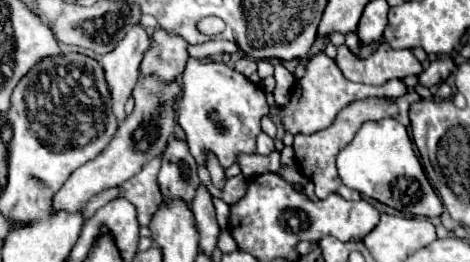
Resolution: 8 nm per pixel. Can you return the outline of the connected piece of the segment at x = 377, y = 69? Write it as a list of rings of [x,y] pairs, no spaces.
[[[386,42],[366,58],[356,56],[348,46],[338,46],[336,64],[342,74],[352,82],[364,84],[384,84],[392,78],[406,78],[410,74],[420,74],[422,64],[414,58],[412,50],[394,50]]]

